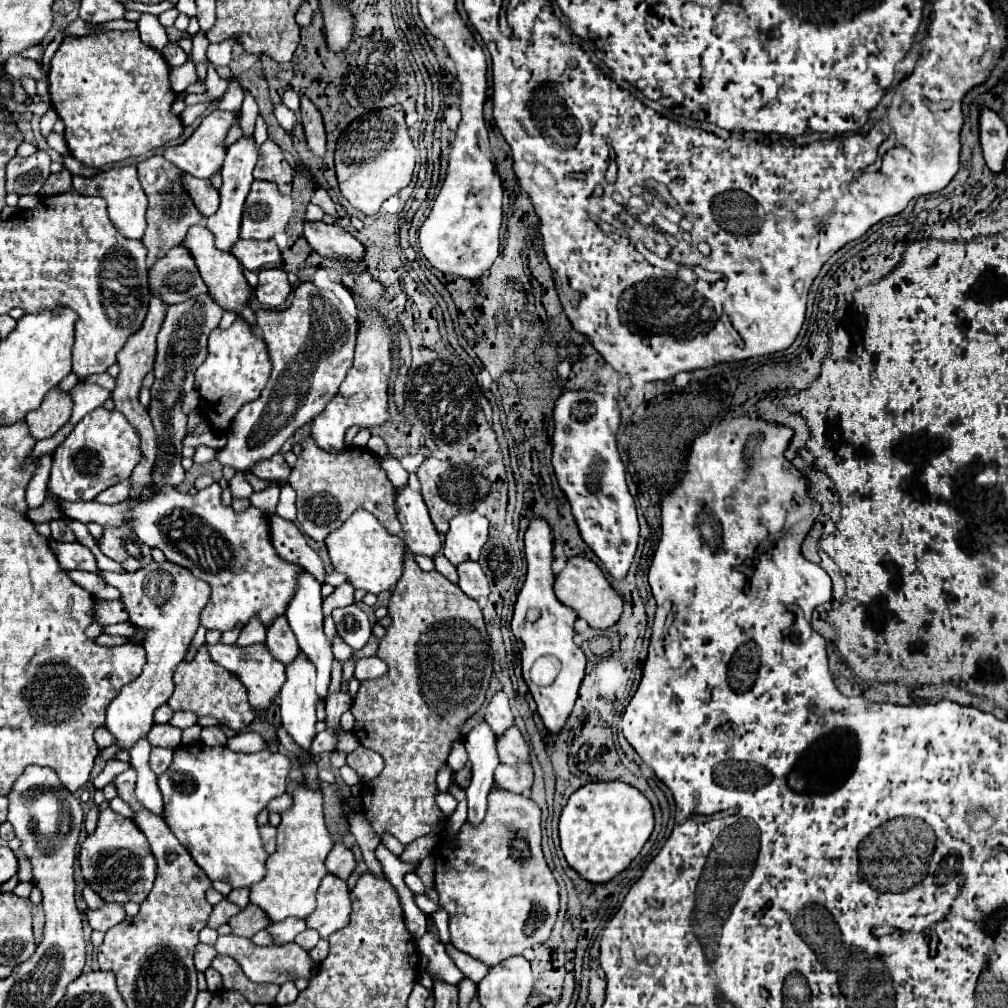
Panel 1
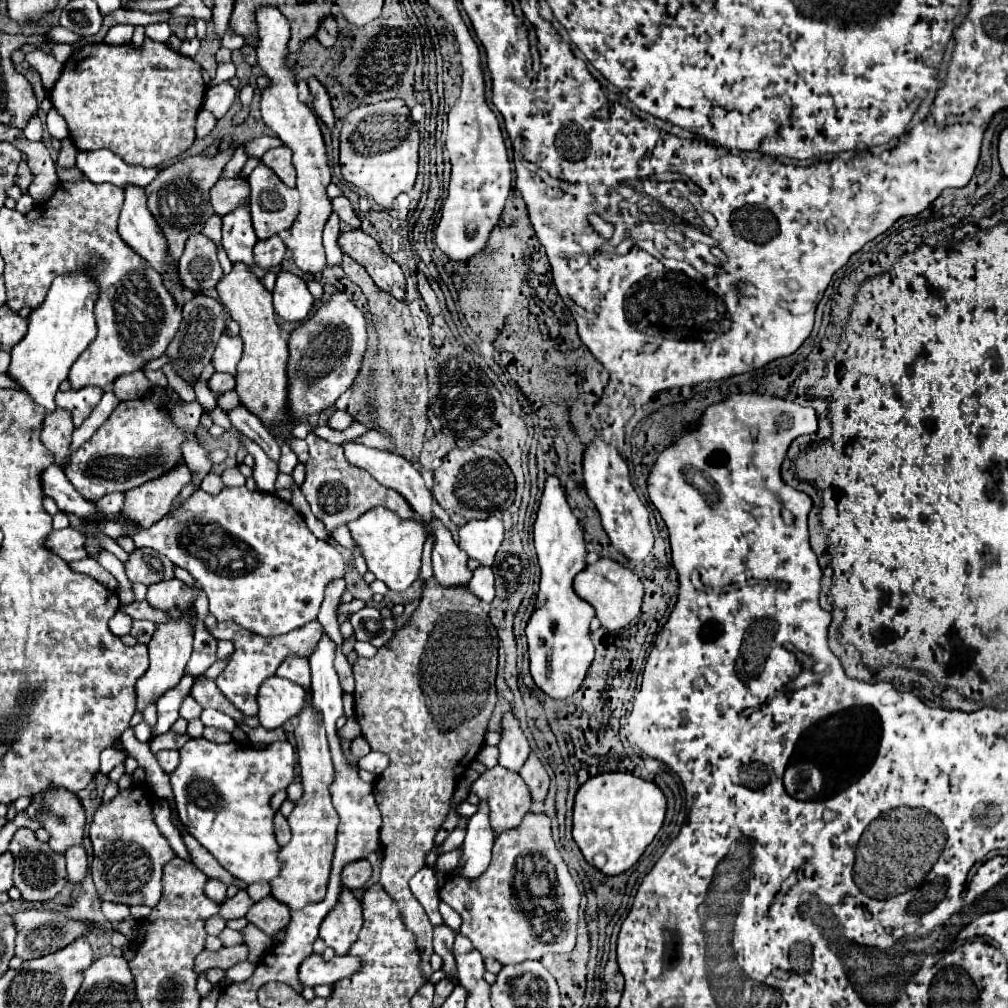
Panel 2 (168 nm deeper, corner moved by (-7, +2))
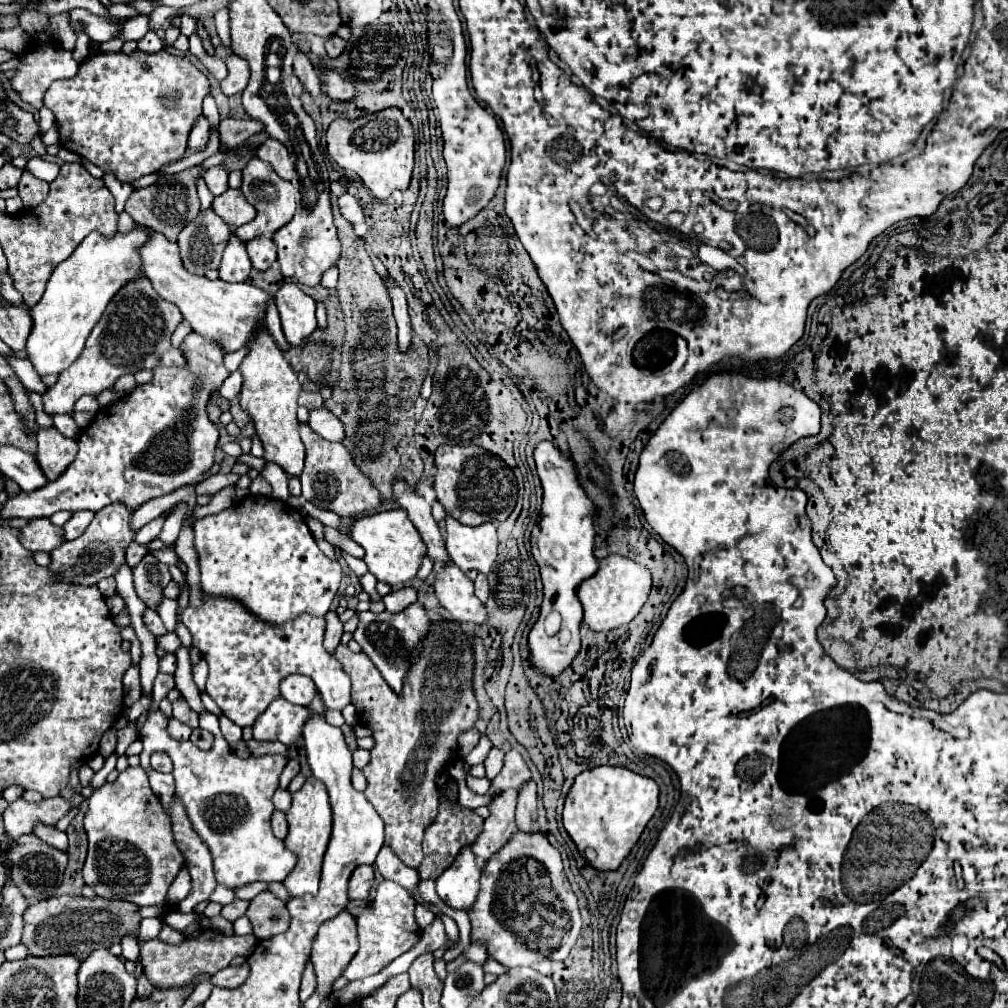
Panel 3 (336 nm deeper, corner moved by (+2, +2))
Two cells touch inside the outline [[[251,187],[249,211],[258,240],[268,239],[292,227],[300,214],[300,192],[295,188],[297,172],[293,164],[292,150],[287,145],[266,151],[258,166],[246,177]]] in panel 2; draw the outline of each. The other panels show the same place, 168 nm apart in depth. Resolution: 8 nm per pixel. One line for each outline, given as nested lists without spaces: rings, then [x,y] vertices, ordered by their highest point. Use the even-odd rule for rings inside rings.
[[[287,145],[271,148],[266,151],[261,161],[268,164],[268,167],[280,177],[280,180],[290,188],[295,188],[297,172],[293,164],[292,150]]]
[[[259,160],[258,166],[253,169],[250,176],[246,177],[247,183],[251,187],[251,198],[249,211],[254,232],[258,236],[258,240],[268,239],[273,235],[277,235],[280,231],[284,231],[292,227],[296,218],[300,214],[300,192],[297,188],[290,188],[280,180],[280,177]]]

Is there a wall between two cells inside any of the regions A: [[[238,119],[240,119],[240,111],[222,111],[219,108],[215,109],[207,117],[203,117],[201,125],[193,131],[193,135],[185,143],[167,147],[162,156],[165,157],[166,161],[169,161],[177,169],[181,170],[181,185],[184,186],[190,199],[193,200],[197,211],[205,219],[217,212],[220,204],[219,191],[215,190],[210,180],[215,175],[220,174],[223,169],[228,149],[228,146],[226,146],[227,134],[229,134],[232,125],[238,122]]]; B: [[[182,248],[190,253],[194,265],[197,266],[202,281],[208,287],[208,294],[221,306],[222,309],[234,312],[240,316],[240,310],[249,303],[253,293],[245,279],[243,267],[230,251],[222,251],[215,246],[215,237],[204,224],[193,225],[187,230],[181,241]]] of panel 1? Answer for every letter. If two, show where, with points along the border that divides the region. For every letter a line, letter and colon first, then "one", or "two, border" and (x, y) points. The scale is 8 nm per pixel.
A: two, border (181, 172), (186, 171), (194, 176), (209, 180)
B: one

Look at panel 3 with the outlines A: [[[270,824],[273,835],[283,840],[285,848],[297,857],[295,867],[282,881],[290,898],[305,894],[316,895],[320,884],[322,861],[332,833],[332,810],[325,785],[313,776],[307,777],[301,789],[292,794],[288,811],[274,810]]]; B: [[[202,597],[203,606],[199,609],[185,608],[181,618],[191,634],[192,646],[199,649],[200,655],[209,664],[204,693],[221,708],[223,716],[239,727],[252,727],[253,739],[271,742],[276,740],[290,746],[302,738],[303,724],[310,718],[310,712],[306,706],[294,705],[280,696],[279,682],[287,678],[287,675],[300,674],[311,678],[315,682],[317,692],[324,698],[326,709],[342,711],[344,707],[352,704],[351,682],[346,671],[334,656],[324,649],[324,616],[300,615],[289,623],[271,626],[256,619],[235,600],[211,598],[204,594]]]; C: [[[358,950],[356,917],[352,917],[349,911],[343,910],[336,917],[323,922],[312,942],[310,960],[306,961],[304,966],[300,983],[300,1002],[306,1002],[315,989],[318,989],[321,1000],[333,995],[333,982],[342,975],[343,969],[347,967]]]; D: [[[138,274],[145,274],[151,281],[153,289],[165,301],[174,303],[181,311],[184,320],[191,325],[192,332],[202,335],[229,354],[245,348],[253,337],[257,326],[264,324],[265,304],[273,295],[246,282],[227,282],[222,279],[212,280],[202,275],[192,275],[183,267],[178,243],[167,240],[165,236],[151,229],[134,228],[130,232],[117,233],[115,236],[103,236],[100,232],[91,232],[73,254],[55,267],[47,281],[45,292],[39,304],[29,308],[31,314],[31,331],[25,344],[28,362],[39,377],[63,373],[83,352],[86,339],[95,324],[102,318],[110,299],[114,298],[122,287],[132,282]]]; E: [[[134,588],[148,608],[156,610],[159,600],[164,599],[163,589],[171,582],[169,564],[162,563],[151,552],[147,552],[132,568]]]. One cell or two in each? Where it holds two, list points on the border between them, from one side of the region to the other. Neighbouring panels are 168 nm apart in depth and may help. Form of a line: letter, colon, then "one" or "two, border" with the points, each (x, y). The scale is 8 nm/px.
A: two, border (286, 812), (287, 832), (284, 840)
B: two, border (280, 696), (276, 697), (266, 707), (252, 726)
C: two, border (311, 960), (315, 975), (315, 986), (317, 988)
D: two, border (146, 230), (145, 241), (137, 249), (137, 254), (141, 260), (142, 273)
E: one

